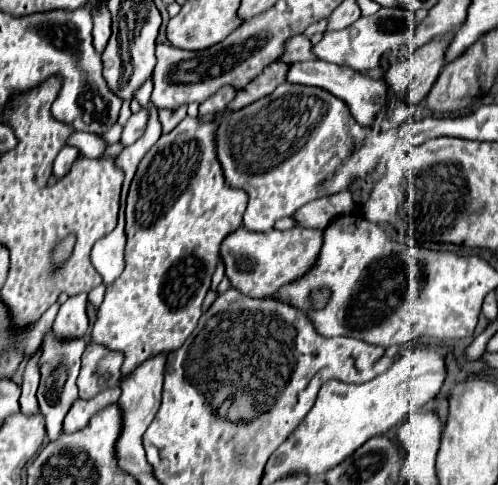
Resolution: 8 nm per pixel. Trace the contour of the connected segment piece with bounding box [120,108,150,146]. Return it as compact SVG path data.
M142 108L140 112L132 114L128 124L124 126L124 132L122 132L122 144L124 146L130 146L134 144L146 130L146 124L148 124L148 118L150 118L150 108Z

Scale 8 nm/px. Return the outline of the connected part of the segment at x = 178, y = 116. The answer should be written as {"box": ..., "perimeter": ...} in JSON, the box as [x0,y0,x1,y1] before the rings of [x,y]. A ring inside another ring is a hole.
{"box":[158,106,186,134],"perimeter":[[[180,106],[176,110],[158,110],[158,120],[162,124],[164,134],[168,134],[172,128],[176,128],[182,118],[186,118],[186,106]]]}

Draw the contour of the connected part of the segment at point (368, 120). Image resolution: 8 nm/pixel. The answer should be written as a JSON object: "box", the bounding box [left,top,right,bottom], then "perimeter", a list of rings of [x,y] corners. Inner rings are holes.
{"box":[286,60,410,126],"perimeter":[[[306,60],[306,62],[292,62],[288,66],[288,72],[286,72],[286,82],[292,82],[292,84],[304,84],[304,86],[318,86],[318,88],[324,88],[328,90],[330,94],[338,96],[340,100],[344,100],[352,112],[352,116],[362,124],[362,126],[398,126],[398,124],[404,124],[410,116],[410,108],[408,104],[404,102],[394,102],[392,104],[392,110],[388,110],[388,116],[380,120],[380,110],[386,106],[388,102],[388,88],[386,88],[386,82],[384,80],[372,80],[372,78],[366,78],[350,68],[342,68],[342,66],[336,66],[336,64],[330,64],[330,62],[324,62],[324,60]]]}

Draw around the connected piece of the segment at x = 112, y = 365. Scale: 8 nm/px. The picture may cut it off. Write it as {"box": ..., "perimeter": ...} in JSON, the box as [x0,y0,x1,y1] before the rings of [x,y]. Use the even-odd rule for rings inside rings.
{"box":[78,344,124,398],"perimeter":[[[88,344],[82,368],[78,376],[78,392],[80,398],[92,398],[100,394],[102,390],[120,386],[120,366],[124,362],[124,354],[116,350],[108,350],[100,344]]]}

